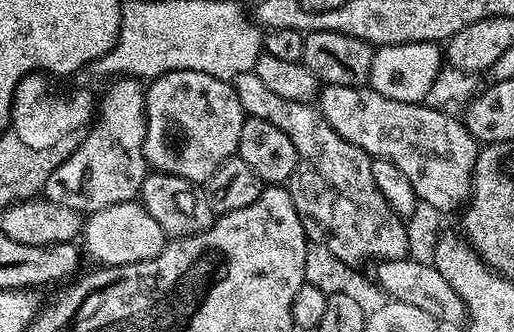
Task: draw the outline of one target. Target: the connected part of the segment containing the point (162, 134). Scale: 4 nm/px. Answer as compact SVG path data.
M173 70L153 79L145 87L145 92L146 131L142 151L151 171L180 176L195 184L205 184L208 176L212 176L212 172L216 172L224 160L237 155L240 128L244 128L248 116L240 104L240 96L236 96L233 85L227 79L208 76L204 72Z

